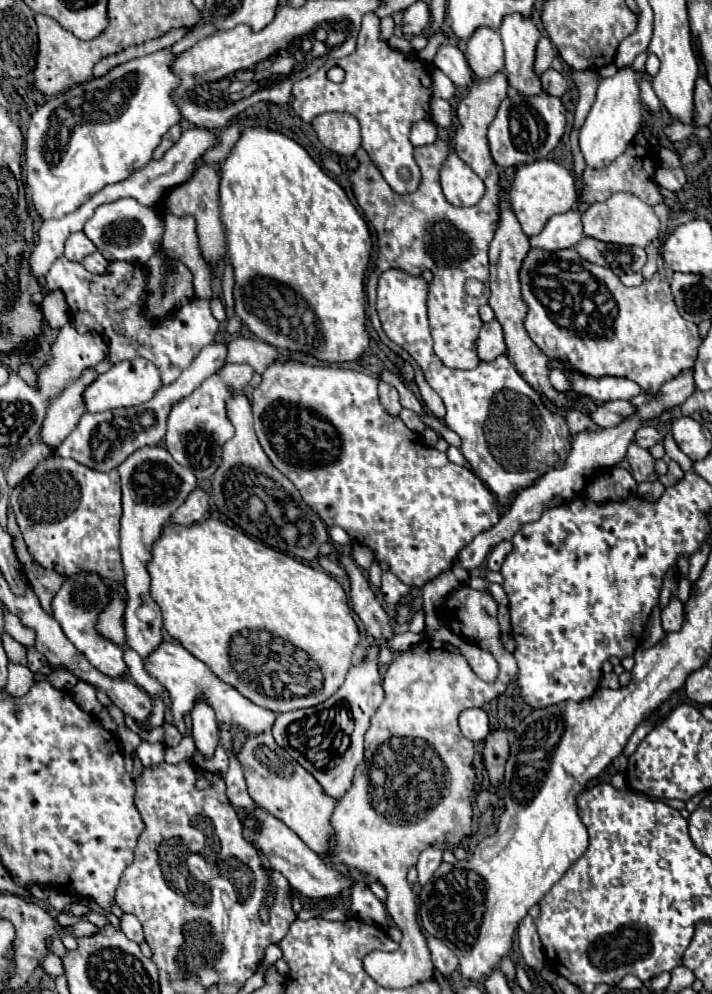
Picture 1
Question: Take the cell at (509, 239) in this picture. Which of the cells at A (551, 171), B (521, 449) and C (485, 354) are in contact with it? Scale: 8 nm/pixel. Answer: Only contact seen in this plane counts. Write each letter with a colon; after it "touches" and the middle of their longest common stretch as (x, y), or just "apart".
A: touches (515, 216)
B: touches (525, 380)
C: touches (502, 333)

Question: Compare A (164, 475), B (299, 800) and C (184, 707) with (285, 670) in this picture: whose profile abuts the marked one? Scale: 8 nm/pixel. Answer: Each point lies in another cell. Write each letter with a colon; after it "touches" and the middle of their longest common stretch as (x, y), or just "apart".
A: touches (149, 575)
B: apart
C: touches (224, 680)

